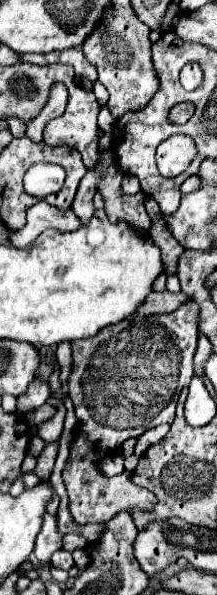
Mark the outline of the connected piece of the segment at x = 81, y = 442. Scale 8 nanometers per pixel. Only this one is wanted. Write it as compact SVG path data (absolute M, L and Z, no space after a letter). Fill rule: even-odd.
M185 302L171 314L133 314L133 318L125 318L125 322L117 326L107 326L95 338L71 342L73 364L67 384L77 410L79 430L63 468L63 482L75 524L109 522L127 508L153 508L155 496L135 486L129 480L129 472L109 478L101 472L99 462L127 438L141 436L145 430L159 424L173 424L179 392L195 374L193 356L199 338L197 316L199 306L195 302Z

